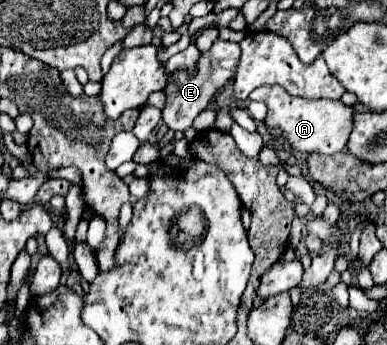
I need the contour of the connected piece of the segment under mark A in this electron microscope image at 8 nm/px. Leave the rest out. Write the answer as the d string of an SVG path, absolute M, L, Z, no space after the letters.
M261 86L253 92L255 100L263 100L269 108L265 118L267 130L281 130L281 138L297 152L321 152L321 154L337 154L345 148L347 138L351 134L351 116L353 108L345 106L341 100L309 100L287 94L281 86Z

